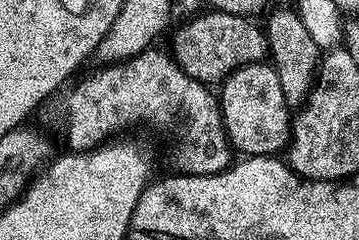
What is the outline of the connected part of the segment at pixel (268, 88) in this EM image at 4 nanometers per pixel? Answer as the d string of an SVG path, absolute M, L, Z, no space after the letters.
M254 61L230 73L221 85L219 104L231 147L244 156L273 156L289 145L292 110L284 98L279 74L268 62Z

